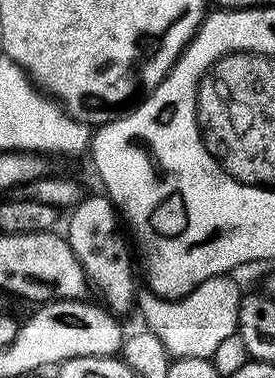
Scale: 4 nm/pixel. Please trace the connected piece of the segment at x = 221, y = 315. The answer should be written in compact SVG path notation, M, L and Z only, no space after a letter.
M220 275L213 279L205 279L205 283L201 283L197 287L193 287L193 291L189 291L189 295L185 295L176 301L170 301L164 297L158 297L156 293L143 291L137 297L138 312L143 312L143 321L146 328L153 334L157 335L157 339L161 339L161 343L165 343L165 351L171 354L172 358L192 357L193 359L201 359L202 357L210 359L213 351L217 351L217 346L227 338L233 335L239 327L239 298L241 296L241 288L234 281L234 276Z

